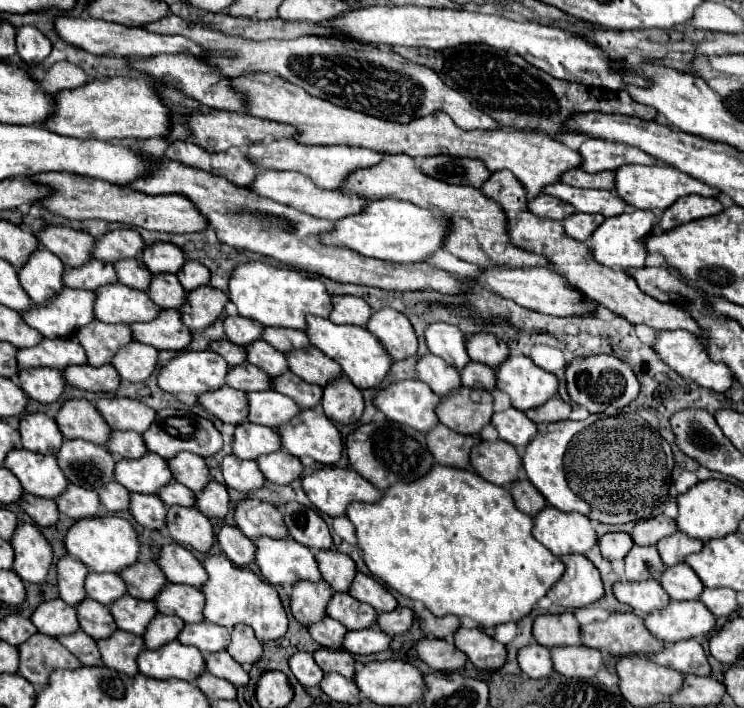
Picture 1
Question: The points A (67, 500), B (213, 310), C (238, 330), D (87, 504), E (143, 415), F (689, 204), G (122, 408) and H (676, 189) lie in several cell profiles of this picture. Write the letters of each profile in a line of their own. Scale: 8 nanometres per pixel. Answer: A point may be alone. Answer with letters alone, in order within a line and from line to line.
A D
B
C
E G
F
H

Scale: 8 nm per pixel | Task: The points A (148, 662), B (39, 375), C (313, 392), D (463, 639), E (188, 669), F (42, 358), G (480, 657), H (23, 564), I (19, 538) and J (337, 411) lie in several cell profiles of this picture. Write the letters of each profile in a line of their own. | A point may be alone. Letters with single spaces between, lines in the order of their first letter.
A E
B
C
D G
F
H I
J

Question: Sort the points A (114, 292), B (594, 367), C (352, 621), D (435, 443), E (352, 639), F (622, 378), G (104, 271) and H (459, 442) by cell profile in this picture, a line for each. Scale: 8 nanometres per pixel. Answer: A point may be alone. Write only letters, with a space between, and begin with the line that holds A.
A
B F
C
D H
E
G

